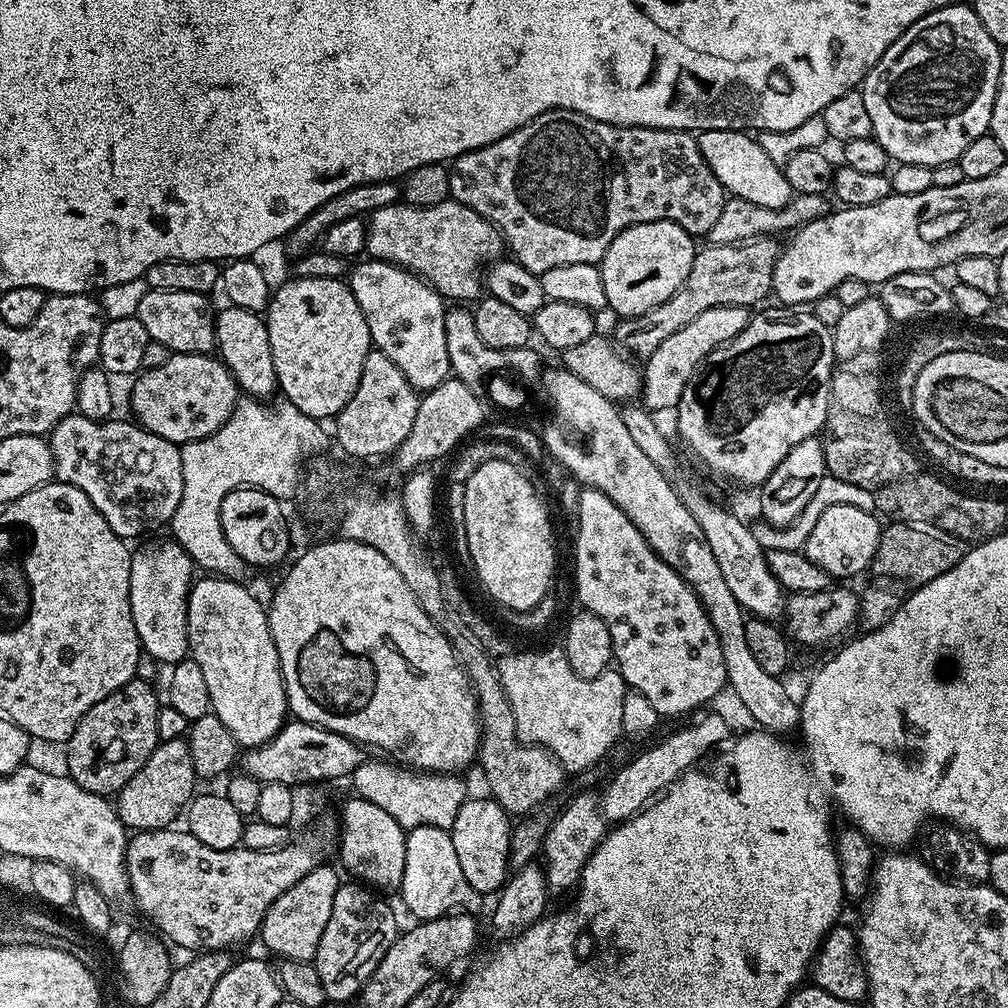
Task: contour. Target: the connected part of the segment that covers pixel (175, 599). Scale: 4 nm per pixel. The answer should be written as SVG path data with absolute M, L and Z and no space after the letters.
M167 538L167 540L148 540L145 539L143 542L145 544L140 544L137 546L137 548L134 548L134 551L132 552L132 561L130 562L130 614L134 618L134 630L138 634L138 638L140 639L140 647L143 649L143 651L149 652L152 657L155 658L157 665L164 666L164 664L168 664L167 666L175 666L178 663L180 663L181 660L185 659L189 655L188 651L188 591L191 590L192 585L194 583L194 575L192 576L192 570L194 571L194 563L189 556L188 552L177 542L176 539L173 538Z

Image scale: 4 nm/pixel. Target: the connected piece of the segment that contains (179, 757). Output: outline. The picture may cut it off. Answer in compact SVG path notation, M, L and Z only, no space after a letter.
M187 739L161 740L150 758L146 758L142 770L138 770L138 774L134 774L134 778L130 778L130 782L120 789L114 807L125 829L154 832L157 828L175 825L176 815L187 809L188 801L197 791L196 784L198 777Z

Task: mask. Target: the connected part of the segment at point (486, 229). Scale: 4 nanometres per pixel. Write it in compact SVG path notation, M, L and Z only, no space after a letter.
M447 199L438 202L438 206L414 206L413 204L405 204L397 202L390 206L382 206L382 210L374 210L367 217L366 220L368 229L366 230L366 252L373 260L387 260L390 264L397 264L399 268L405 268L407 272L413 272L414 275L420 276L426 283L432 285L433 290L438 295L444 297L445 294L454 294L454 302L460 302L460 284L454 284L454 262L462 262L462 252L488 252L488 250L498 250L498 246L506 246L505 244L498 244L498 237L500 232L487 220L482 218L482 214L478 214L474 210L470 210L470 206L459 204L457 200Z

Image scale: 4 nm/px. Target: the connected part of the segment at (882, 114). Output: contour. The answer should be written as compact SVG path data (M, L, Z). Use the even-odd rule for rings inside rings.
M954 2L950 6L936 8L930 14L920 18L918 22L912 23L910 27L891 44L890 48L882 54L878 62L870 68L860 87L865 109L869 112L872 136L888 154L889 159L899 164L926 165L928 167L941 165L943 162L958 162L962 150L966 150L966 147L970 146L975 138L987 135L991 129L993 106L996 101L997 86L1001 76L1001 54L1001 45L994 42L994 38L983 29L977 12L967 3L960 4L960 2ZM892 104L897 104L899 110L897 111L892 108ZM908 108L916 108L914 112L915 118L908 116Z

